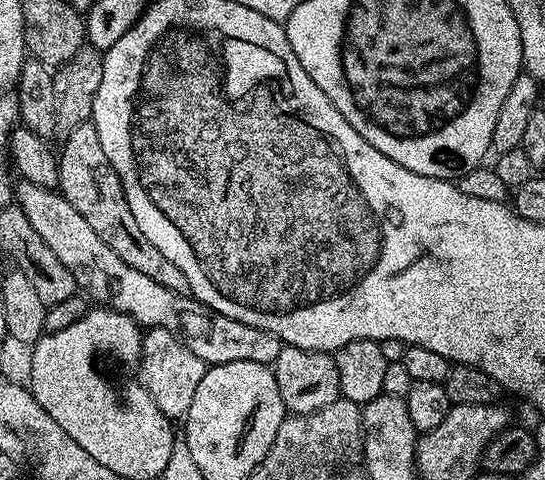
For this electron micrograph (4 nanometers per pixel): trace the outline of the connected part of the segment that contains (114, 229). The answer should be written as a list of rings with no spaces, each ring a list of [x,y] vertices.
[[[93,121],[80,124],[67,133],[64,140],[66,143],[58,154],[57,189],[62,197],[76,208],[76,212],[80,212],[80,216],[84,216],[84,220],[88,220],[88,228],[92,228],[92,232],[96,232],[96,236],[100,236],[100,240],[104,240],[104,244],[108,244],[108,248],[124,260],[124,264],[136,268],[136,272],[142,272],[144,276],[150,276],[156,284],[172,292],[190,294],[188,276],[184,276],[184,272],[180,272],[180,268],[164,256],[164,252],[153,246],[144,232],[140,232],[140,224],[136,224],[136,216],[132,216],[120,176],[116,168],[112,168],[104,152],[104,144],[100,144],[100,136],[96,136]]]

